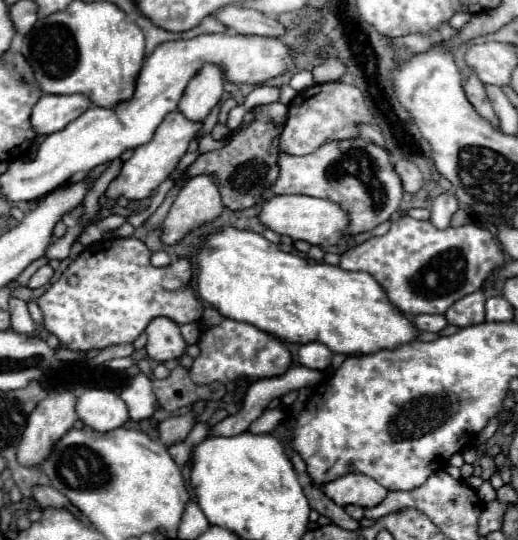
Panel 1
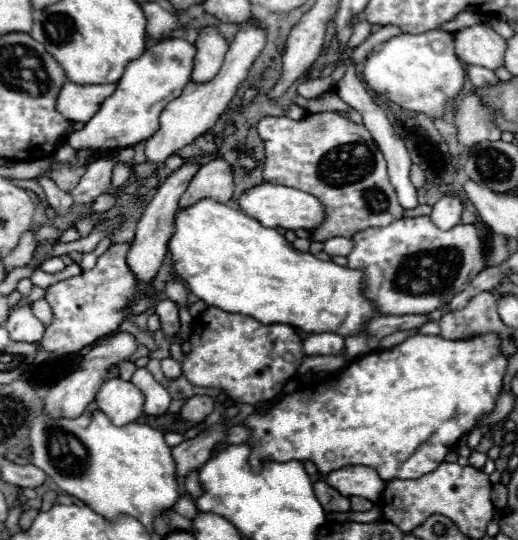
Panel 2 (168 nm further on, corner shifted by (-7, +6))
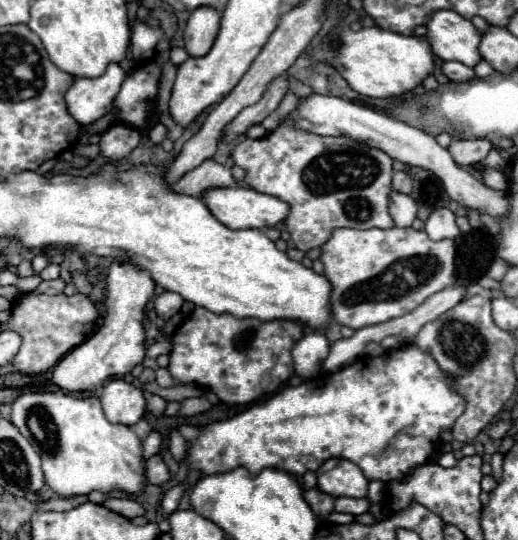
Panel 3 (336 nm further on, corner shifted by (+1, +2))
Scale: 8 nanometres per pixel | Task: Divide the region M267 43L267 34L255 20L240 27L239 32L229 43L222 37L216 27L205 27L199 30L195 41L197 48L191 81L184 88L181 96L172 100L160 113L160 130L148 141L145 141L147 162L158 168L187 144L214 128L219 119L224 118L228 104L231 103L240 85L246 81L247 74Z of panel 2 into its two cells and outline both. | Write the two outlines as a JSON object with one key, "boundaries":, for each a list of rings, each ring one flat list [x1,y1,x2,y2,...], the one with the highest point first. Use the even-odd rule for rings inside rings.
{"boundaries":[[[255,20,240,27,239,32,229,43,228,52,224,57,222,68,218,75,205,84,196,84,188,81,181,96,172,100,163,112,160,113,160,130,148,141,145,141,145,156,147,162,156,164,158,168,165,166,164,162,187,144,192,144,197,138,214,128,219,119,224,118,228,104,231,103,240,85,246,81,247,74,259,54,263,52,267,43,267,34,261,29]],[[205,27,199,30,195,46,197,51,191,81,205,84,220,72,229,42,222,37,216,27]]]}

